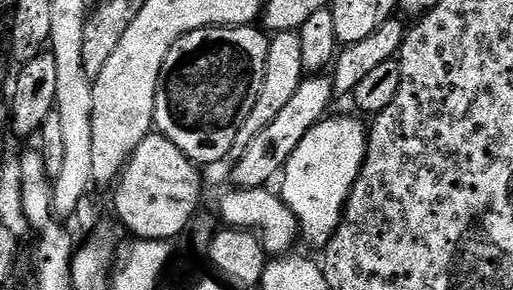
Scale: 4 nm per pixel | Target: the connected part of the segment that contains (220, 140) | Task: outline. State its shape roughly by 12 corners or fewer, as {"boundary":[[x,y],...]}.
{"boundary":[[254,25],[181,36],[154,129],[206,168],[265,84]]}

